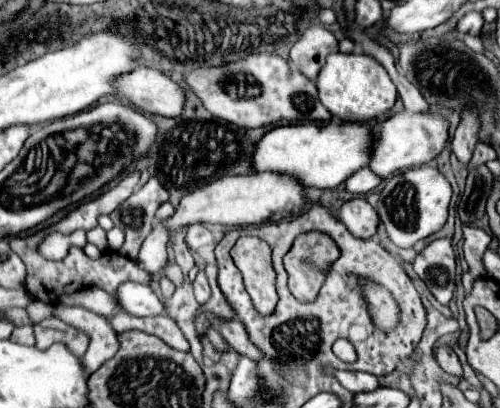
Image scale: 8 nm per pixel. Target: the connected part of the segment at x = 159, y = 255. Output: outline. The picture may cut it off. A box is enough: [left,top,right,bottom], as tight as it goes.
[136,201,174,273]

